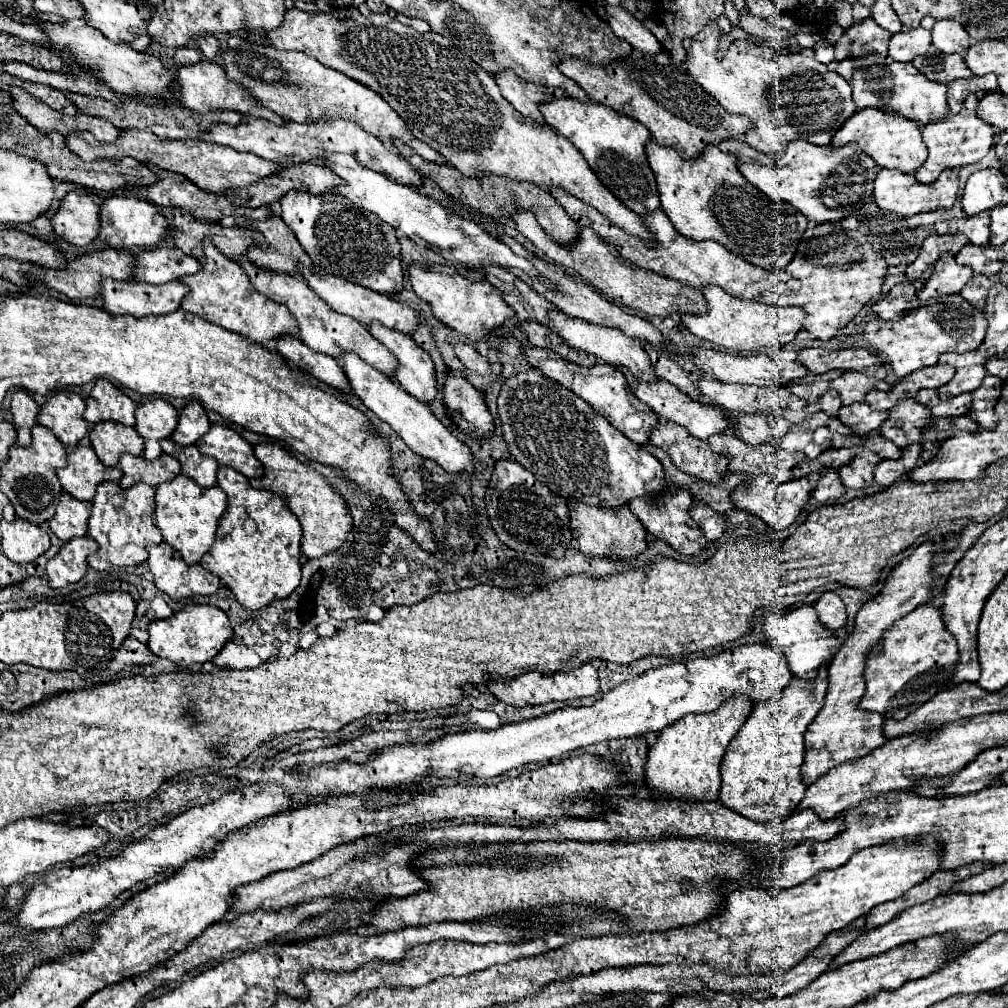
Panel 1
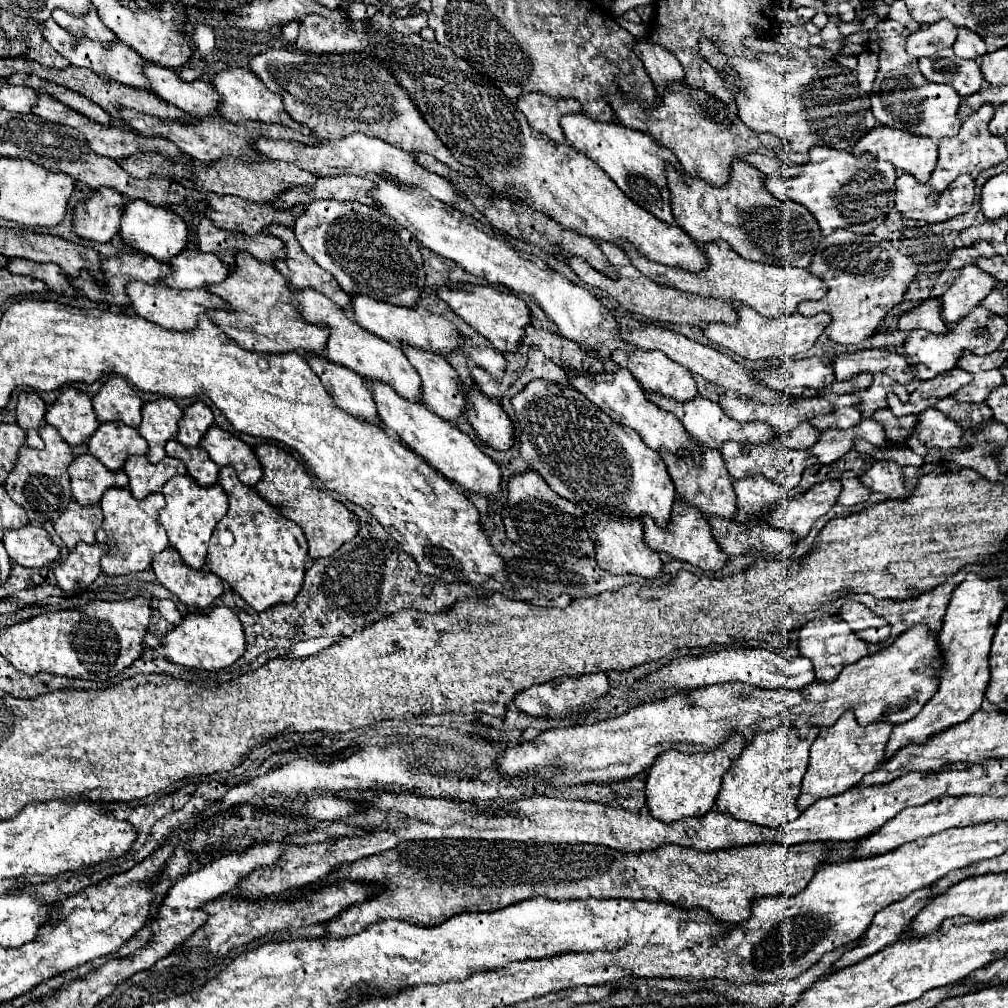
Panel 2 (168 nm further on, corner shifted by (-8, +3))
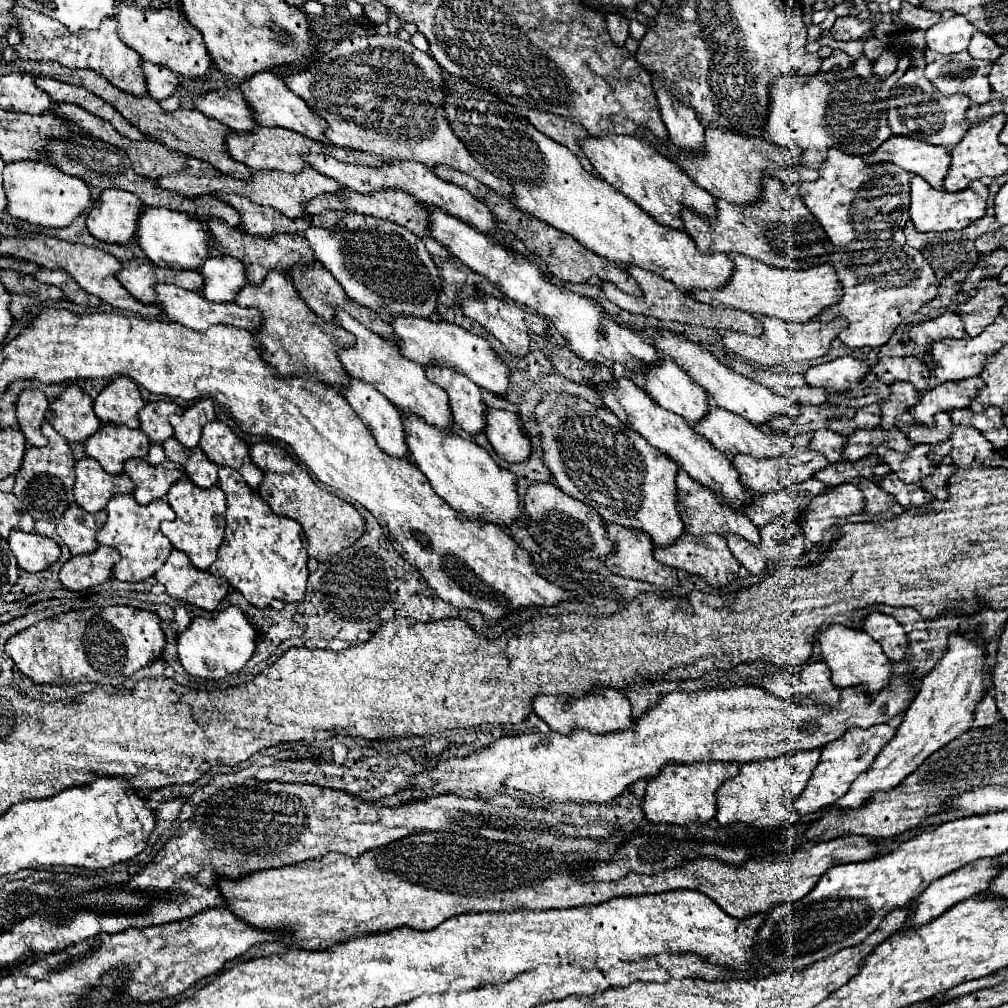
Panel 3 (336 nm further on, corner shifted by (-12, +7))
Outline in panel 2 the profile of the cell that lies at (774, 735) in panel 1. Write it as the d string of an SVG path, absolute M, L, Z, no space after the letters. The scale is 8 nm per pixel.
M779 727L771 733L759 731L723 775L715 809L763 827L781 827L797 819L801 815L797 811L797 795L801 791L801 779L807 771L809 747L817 739L817 733L819 729L811 729L807 739L799 739L797 729Z

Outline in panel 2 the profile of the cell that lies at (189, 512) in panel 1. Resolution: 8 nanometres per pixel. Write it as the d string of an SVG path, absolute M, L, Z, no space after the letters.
M177 475L167 485L163 485L161 493L163 493L167 505L161 511L159 519L161 519L161 523L167 531L171 547L177 549L181 559L191 569L201 569L205 565L207 545L209 545L211 533L213 533L217 521L227 513L227 495L225 495L225 491L221 491L219 485L203 489L203 487L197 487L197 483L191 481L187 475Z

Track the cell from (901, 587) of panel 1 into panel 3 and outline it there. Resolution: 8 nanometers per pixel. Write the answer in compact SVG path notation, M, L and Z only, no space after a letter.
M873 725L873 727L851 727L847 729L847 733L835 741L831 741L829 745L825 745L821 749L821 761L815 767L807 787L803 789L803 793L799 795L799 799L795 801L795 809L799 815L809 815L809 813L817 813L819 809L825 809L829 805L833 805L839 797L843 797L851 783L873 765L875 757L879 755L879 751L885 747L885 743L891 741L891 737L895 735L895 729L889 725Z

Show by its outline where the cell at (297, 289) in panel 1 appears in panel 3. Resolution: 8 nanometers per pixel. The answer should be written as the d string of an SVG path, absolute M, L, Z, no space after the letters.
M339 307L335 309L335 323L355 335L355 345L349 347L349 349L341 349L339 351L339 361L341 361L343 369L351 377L363 379L363 381L375 385L379 389L379 393L383 393L401 411L409 411L409 413L413 411L415 415L425 417L427 423L433 423L433 425L437 425L441 429L449 429L451 427L453 419L449 417L449 399L445 397L445 391L441 387L433 385L427 379L425 367L421 367L415 361L405 359L391 341L381 339L377 333L369 331L367 327L363 327L359 321L349 317L349 313L345 313Z

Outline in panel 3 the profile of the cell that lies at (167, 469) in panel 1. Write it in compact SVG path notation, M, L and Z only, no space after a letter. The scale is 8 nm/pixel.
M129 459L125 463L125 473L133 479L135 483L133 497L141 505L161 499L175 481L185 477L185 469L181 469L181 465L173 461L151 465L145 459Z

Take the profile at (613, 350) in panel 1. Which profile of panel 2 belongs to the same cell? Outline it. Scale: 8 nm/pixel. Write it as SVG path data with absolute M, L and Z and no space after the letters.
M635 347L633 353L623 353L621 349L615 349L615 351L603 349L601 355L607 357L607 359L613 359L619 367L629 369L633 373L633 377L639 381L639 385L643 387L643 391L659 393L663 397L671 397L671 399L677 399L677 401L691 401L691 399L697 397L697 385L695 385L695 379L691 375L691 371L685 369L683 365L671 361L661 351L643 351L643 349Z

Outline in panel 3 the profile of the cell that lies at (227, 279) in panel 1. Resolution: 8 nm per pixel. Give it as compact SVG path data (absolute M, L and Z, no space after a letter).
M269 271L261 285L245 285L235 303L241 307L257 307L263 315L261 327L253 331L255 341L261 347L261 357L269 361L281 375L309 377L317 375L323 383L343 387L349 383L349 375L339 363L337 351L353 345L353 335L333 321L317 317L299 297L293 283L281 271Z

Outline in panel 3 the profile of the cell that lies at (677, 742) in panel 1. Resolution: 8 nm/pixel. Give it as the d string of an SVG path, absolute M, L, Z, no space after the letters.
M709 761L709 763L667 763L661 773L647 783L647 793L643 799L643 813L651 823L667 823L667 825L685 825L691 821L705 823L715 817L717 811L717 789L729 777L739 773L737 763L725 761Z

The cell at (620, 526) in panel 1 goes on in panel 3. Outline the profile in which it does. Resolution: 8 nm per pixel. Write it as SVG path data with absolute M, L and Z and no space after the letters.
M605 523L607 529L607 537L613 543L613 551L611 555L605 557L605 565L609 567L609 571L623 575L623 577L631 577L631 579L641 579L641 581L649 581L655 587L659 587L661 591L671 591L673 587L677 587L679 579L677 579L677 569L659 563L653 557L653 541L647 533L631 529L631 527L623 527L617 523Z

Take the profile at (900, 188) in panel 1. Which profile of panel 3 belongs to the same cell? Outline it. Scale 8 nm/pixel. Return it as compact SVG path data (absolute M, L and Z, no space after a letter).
M919 175L913 177L911 181L911 205L909 205L909 215L917 231L949 231L949 229L963 229L975 219L985 215L987 209L987 187L975 179L967 189L963 191L943 191L943 189L933 189L929 183L925 183Z

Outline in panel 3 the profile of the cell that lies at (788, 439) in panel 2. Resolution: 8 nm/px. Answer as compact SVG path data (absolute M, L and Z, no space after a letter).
M831 429L815 431L811 437L811 443L809 443L809 449L823 453L829 463L841 461L841 449L843 447L845 447L845 437L841 437L839 433L835 433Z

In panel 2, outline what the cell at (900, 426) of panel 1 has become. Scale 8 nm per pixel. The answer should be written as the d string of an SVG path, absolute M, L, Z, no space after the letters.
M931 407L925 413L919 413L917 435L911 435L907 439L907 447L911 447L913 453L921 457L925 457L933 447L939 447L943 451L969 447L969 445L963 445L961 435L963 435L963 429L959 425L955 425L941 411Z

